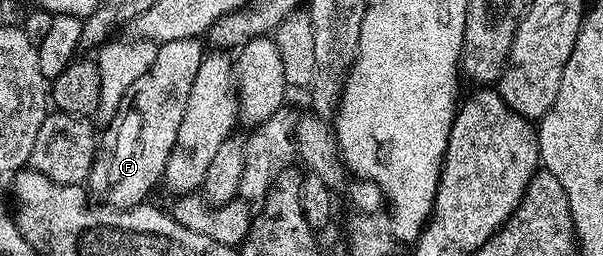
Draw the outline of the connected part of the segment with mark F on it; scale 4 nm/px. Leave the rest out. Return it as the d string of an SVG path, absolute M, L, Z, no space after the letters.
M187 39L178 41L168 41L158 44L158 53L152 61L152 66L148 66L148 70L144 70L141 78L136 78L136 82L132 82L132 86L128 86L128 90L124 94L124 98L120 102L120 106L116 110L114 117L105 125L106 133L101 133L100 143L97 145L94 153L94 165L90 171L90 179L88 181L88 192L97 203L106 204L109 208L134 208L136 205L143 203L147 199L146 196L153 190L157 184L165 177L166 167L168 166L168 158L172 154L172 146L176 146L176 134L180 131L180 122L184 118L184 106L188 106L188 94L192 91L192 81L196 79L196 70L200 70L200 62L204 55L201 39Z

